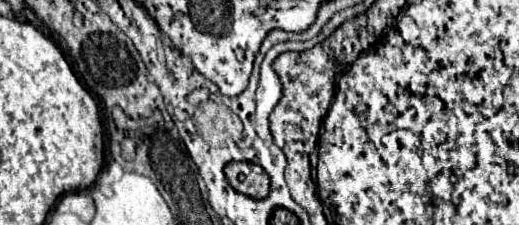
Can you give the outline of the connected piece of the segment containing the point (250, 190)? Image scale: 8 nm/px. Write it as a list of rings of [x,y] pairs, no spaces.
[[[231,162],[225,166],[225,176],[237,192],[253,196],[255,200],[263,200],[271,190],[269,176],[259,164]]]

